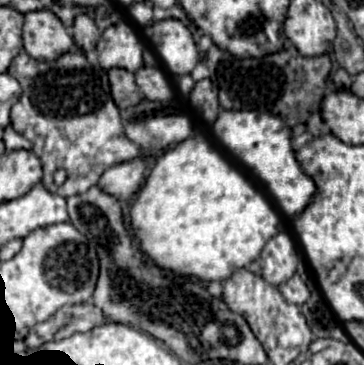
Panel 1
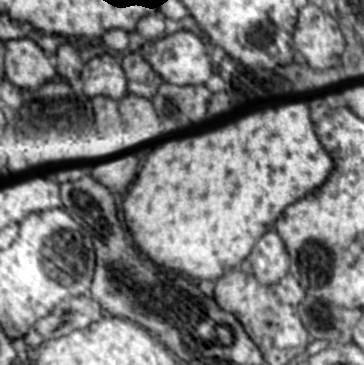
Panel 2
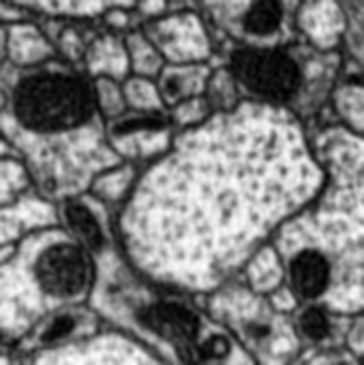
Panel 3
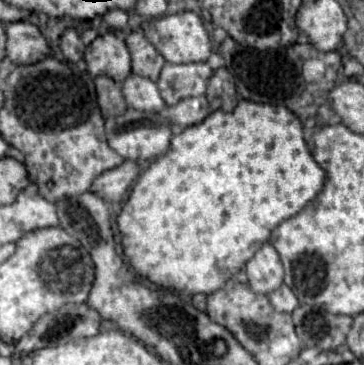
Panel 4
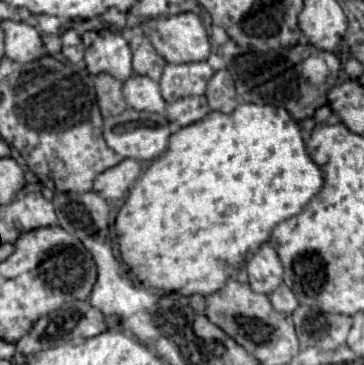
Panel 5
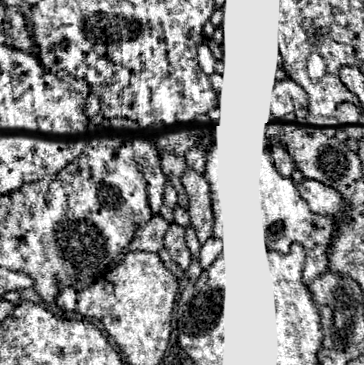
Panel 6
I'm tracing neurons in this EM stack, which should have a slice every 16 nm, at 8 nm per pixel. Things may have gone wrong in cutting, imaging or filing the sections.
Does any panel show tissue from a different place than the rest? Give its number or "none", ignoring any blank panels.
6

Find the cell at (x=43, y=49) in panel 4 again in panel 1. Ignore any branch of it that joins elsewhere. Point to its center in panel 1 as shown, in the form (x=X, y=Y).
(x=45, y=38)

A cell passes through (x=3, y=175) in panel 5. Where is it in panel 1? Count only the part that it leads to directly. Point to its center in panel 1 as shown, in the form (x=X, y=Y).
(x=11, y=176)

